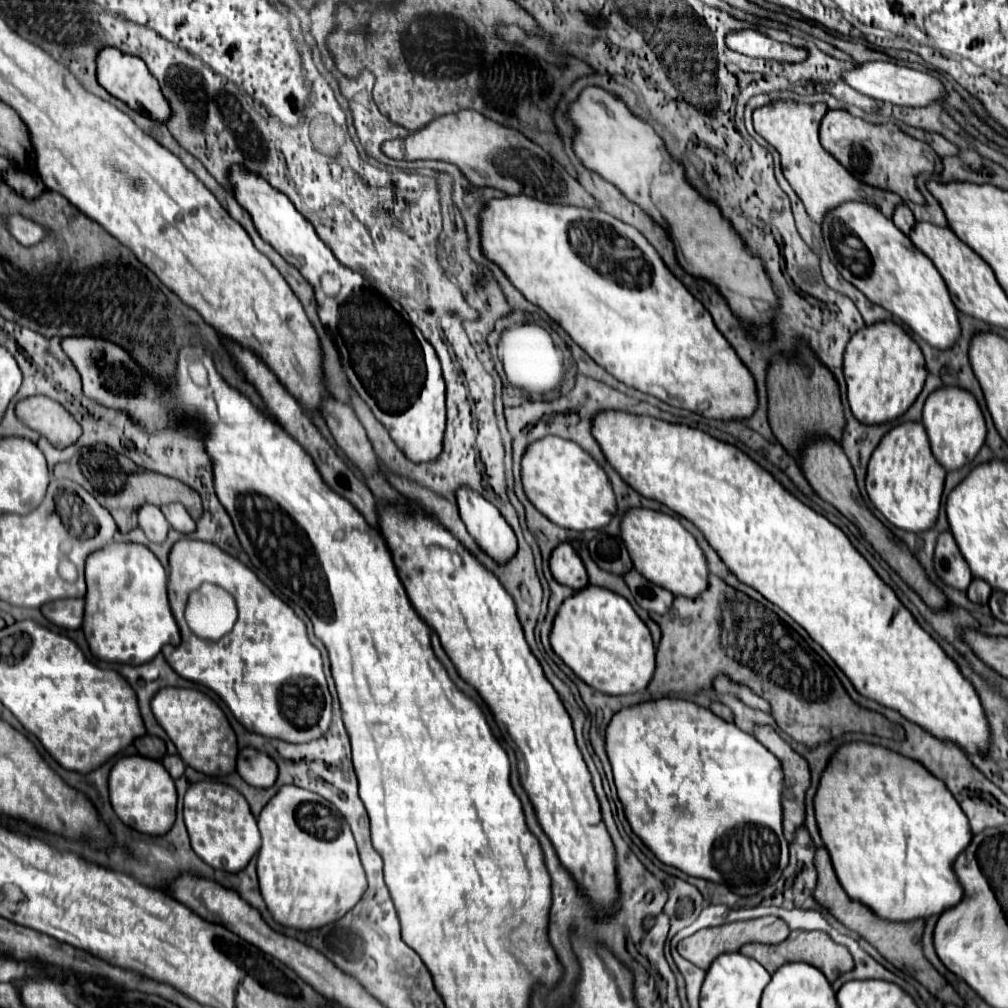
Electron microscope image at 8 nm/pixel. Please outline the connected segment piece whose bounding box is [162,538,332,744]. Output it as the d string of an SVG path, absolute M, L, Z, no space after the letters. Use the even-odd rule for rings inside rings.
M182 538L170 550L168 598L182 634L180 646L162 650L174 672L214 690L240 724L262 736L302 744L328 732L332 696L322 672L320 650L308 640L306 624L248 566L222 552L216 544ZM204 582L230 592L238 606L238 620L232 632L218 642L194 636L184 620L188 594Z

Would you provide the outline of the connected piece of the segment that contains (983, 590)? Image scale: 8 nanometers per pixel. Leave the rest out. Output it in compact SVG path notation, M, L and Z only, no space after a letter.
M974 578L972 584L970 584L970 588L966 590L966 594L968 594L970 602L974 602L974 604L988 604L988 598L992 594L992 588L984 580Z

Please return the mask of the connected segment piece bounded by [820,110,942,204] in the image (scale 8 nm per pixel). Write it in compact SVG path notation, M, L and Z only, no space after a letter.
M828 110L820 124L822 146L860 182L898 194L904 202L926 204L916 186L920 172L942 172L942 158L930 148L930 144L906 136L894 124L876 126L860 118L850 116L844 110Z

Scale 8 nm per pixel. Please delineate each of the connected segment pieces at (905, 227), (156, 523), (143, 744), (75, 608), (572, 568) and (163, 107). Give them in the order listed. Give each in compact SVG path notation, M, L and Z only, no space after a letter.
M906 206L896 208L892 222L894 222L906 236L912 232L912 228L914 228L914 224L916 224L916 222L914 222L914 216L912 216L912 212L910 212L910 208L906 208Z
M144 504L142 508L138 508L138 524L144 530L146 538L156 544L164 542L168 536L168 530L170 530L170 524L164 518L162 510L152 504Z
M144 734L144 736L140 736L140 738L134 740L134 746L136 746L138 754L142 754L146 758L152 758L152 760L160 760L166 754L166 744L158 736Z
M82 598L54 600L54 602L44 604L40 610L52 624L66 628L66 630L80 628L84 620L84 600Z
M558 544L550 558L550 570L552 576L564 586L570 586L574 590L582 590L588 586L586 568L572 544Z
M112 46L102 48L96 56L96 78L98 78L98 84L108 94L126 102L132 110L144 112L146 116L150 116L154 120L160 120L160 122L164 122L166 116L170 116L170 108L168 108L168 104L166 104L166 100L160 92L160 86L158 86L156 78L148 72L146 64L138 56L124 54L122 50L112 48Z

